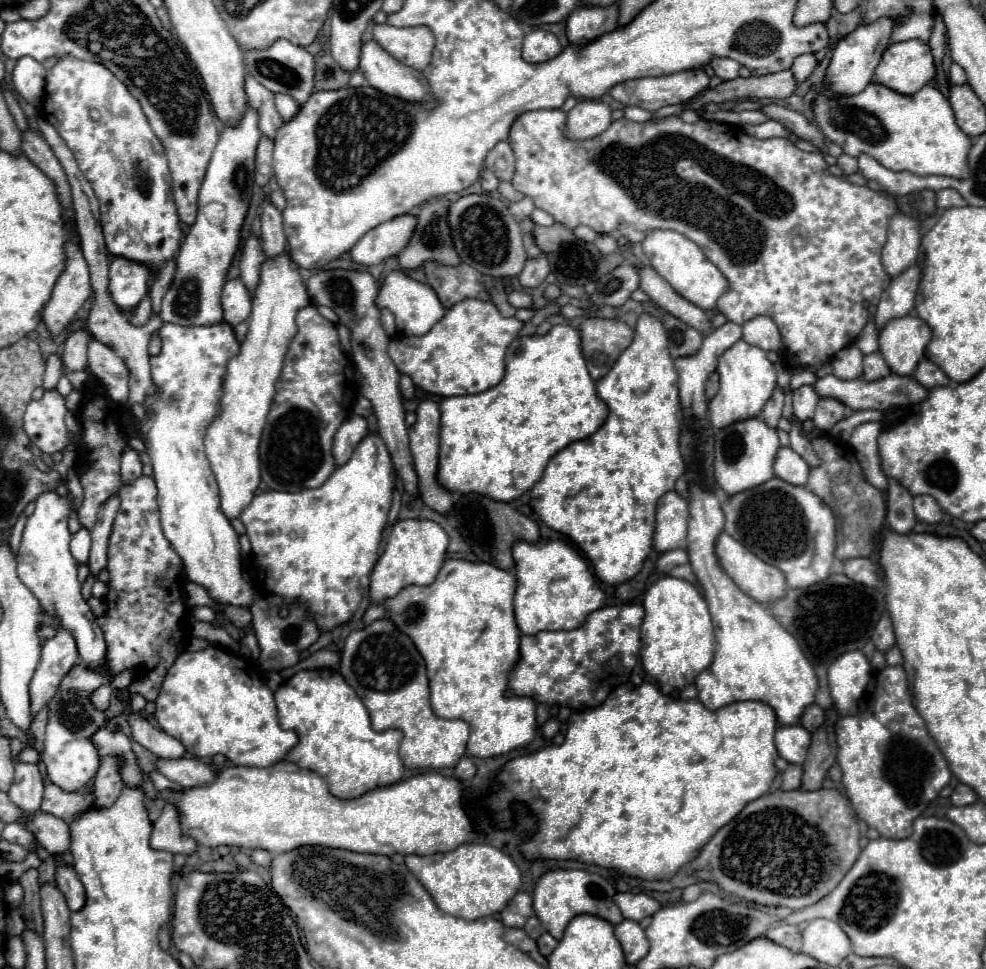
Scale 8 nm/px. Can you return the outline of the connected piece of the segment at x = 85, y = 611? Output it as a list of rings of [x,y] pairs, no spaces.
[[[44,492],[36,498],[36,510],[26,520],[18,550],[18,578],[26,588],[40,600],[48,616],[56,616],[60,626],[70,630],[76,638],[80,658],[86,666],[102,670],[106,656],[106,642],[102,630],[96,624],[96,616],[90,612],[90,606],[80,594],[80,582],[76,578],[76,560],[70,554],[70,532],[68,516],[72,514],[70,498],[60,498],[56,492]]]

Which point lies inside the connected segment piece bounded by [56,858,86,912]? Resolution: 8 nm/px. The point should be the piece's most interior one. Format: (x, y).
(69, 884)

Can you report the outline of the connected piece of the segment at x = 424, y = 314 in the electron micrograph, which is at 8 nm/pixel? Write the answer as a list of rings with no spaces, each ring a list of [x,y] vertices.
[[[392,270],[386,274],[382,288],[380,288],[380,294],[376,298],[376,304],[380,308],[388,308],[396,316],[396,328],[404,336],[424,336],[446,314],[436,292],[430,286],[420,284],[418,280],[410,278],[402,270]]]

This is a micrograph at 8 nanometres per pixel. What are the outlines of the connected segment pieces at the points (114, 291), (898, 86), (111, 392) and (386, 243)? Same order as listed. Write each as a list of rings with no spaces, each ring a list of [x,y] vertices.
[[[116,256],[110,264],[110,294],[116,306],[126,312],[128,308],[140,304],[148,294],[152,282],[152,268],[146,264],[136,264],[134,260]]]
[[[922,40],[890,44],[874,72],[874,82],[900,94],[914,94],[934,78],[936,62],[930,46]]]
[[[92,338],[88,344],[88,368],[100,384],[104,384],[108,396],[118,404],[124,404],[128,398],[128,368],[124,360],[120,360],[112,348]]]
[[[402,214],[372,228],[350,250],[350,256],[364,266],[374,266],[390,256],[396,256],[396,252],[408,244],[408,236],[412,236],[412,224],[416,224],[416,216]]]

